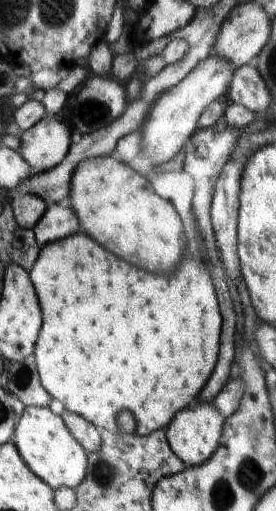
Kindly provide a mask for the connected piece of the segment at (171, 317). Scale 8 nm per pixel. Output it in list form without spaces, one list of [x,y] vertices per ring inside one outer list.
[[[80,231],[72,235],[72,237],[68,236],[64,239],[44,244],[40,248],[37,259],[38,261],[36,261],[36,265],[33,265],[34,269],[30,271],[29,276],[32,279],[32,283],[34,283],[34,287],[36,287],[36,293],[38,293],[44,325],[42,325],[40,337],[36,341],[32,358],[37,367],[43,388],[53,398],[56,397],[56,399],[62,401],[66,410],[82,416],[101,431],[113,434],[120,433],[118,423],[116,423],[116,415],[120,411],[130,411],[136,421],[134,434],[146,437],[153,431],[164,430],[177,414],[176,411],[179,413],[180,409],[183,410],[197,401],[196,397],[204,389],[206,379],[208,379],[210,371],[214,369],[214,363],[216,363],[216,357],[218,357],[218,341],[220,341],[220,325],[222,325],[222,317],[220,317],[220,307],[218,307],[218,301],[216,301],[214,285],[212,285],[212,279],[210,279],[210,275],[208,275],[208,271],[206,271],[206,267],[202,263],[202,257],[198,255],[198,251],[186,251],[180,267],[172,275],[152,275],[152,273],[144,273],[144,271],[128,265],[126,261],[114,257],[102,245],[92,241],[84,231]]]

